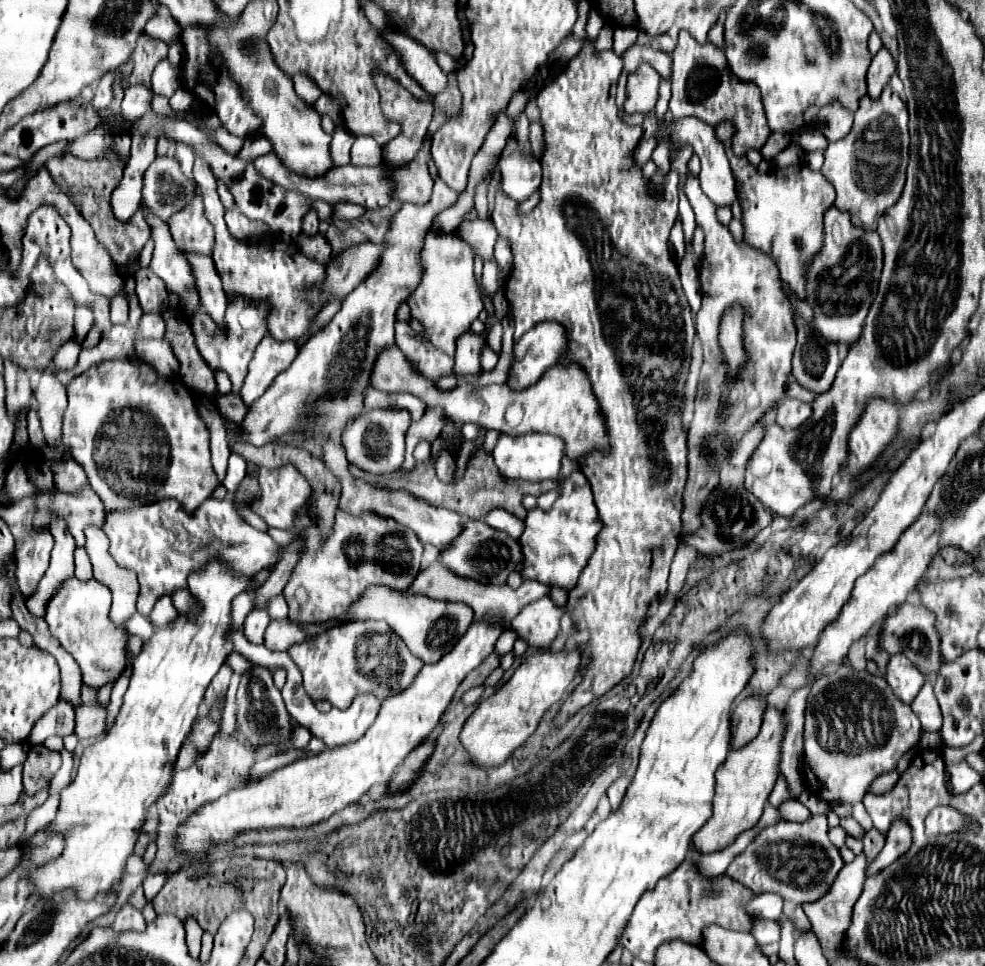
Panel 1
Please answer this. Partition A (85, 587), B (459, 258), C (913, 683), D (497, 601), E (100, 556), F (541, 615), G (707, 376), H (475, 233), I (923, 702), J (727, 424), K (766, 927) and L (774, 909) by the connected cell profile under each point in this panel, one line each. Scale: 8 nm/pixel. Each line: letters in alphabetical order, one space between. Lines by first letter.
A
B
C
D
E
F
G J
H
I
K
L

